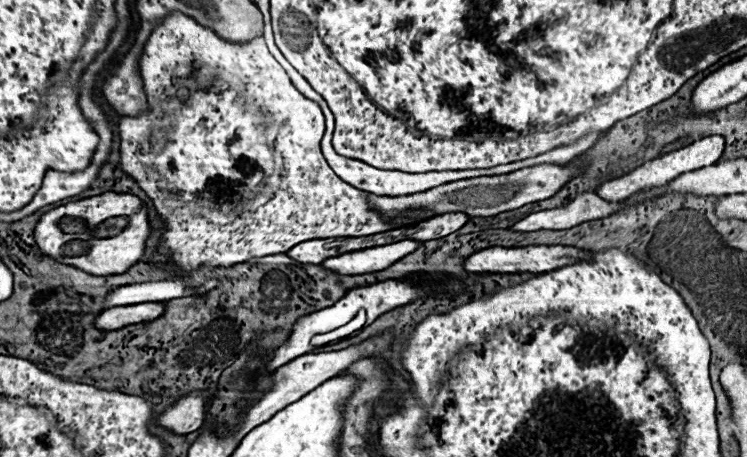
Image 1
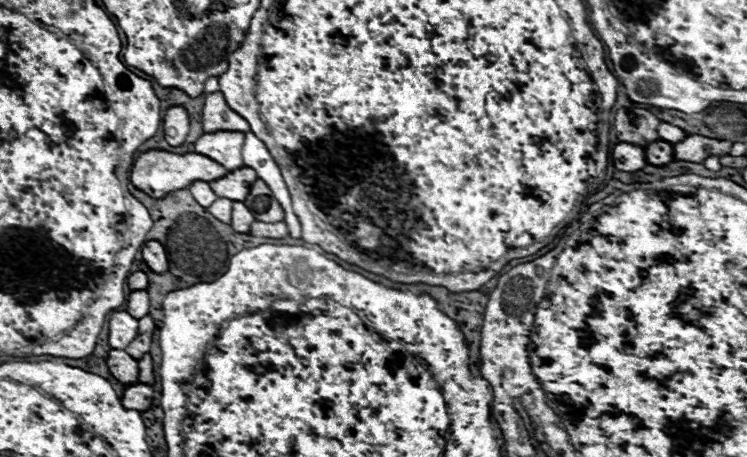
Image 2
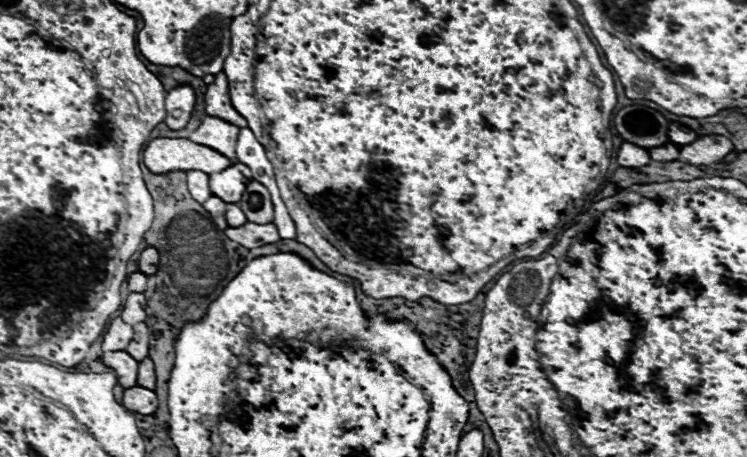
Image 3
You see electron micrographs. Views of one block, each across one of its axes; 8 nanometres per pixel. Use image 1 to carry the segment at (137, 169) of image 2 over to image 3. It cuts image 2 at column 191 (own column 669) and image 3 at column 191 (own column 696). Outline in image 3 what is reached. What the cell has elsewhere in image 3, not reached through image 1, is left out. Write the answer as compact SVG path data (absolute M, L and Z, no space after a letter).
M154 138L144 150L144 164L154 174L170 170L202 170L212 174L228 168L232 162L208 146L196 146L190 138Z

